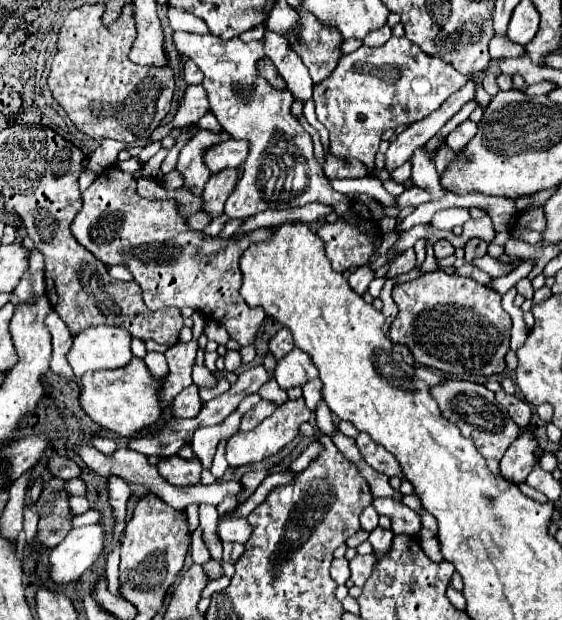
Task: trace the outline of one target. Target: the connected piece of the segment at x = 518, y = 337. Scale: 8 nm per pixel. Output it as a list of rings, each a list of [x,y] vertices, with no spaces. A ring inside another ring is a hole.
[[[514,286],[502,296],[502,306],[512,319],[510,348],[515,352],[521,346],[523,346],[529,332],[523,319],[524,312],[521,310],[520,307],[517,307],[514,304],[514,299],[516,295],[517,290]]]

